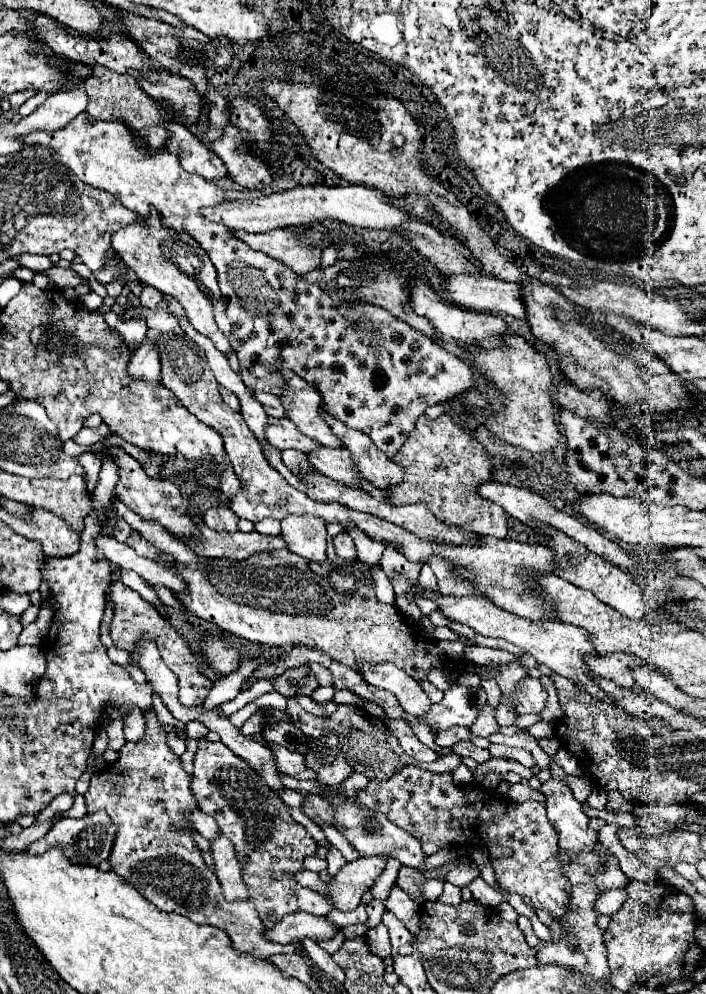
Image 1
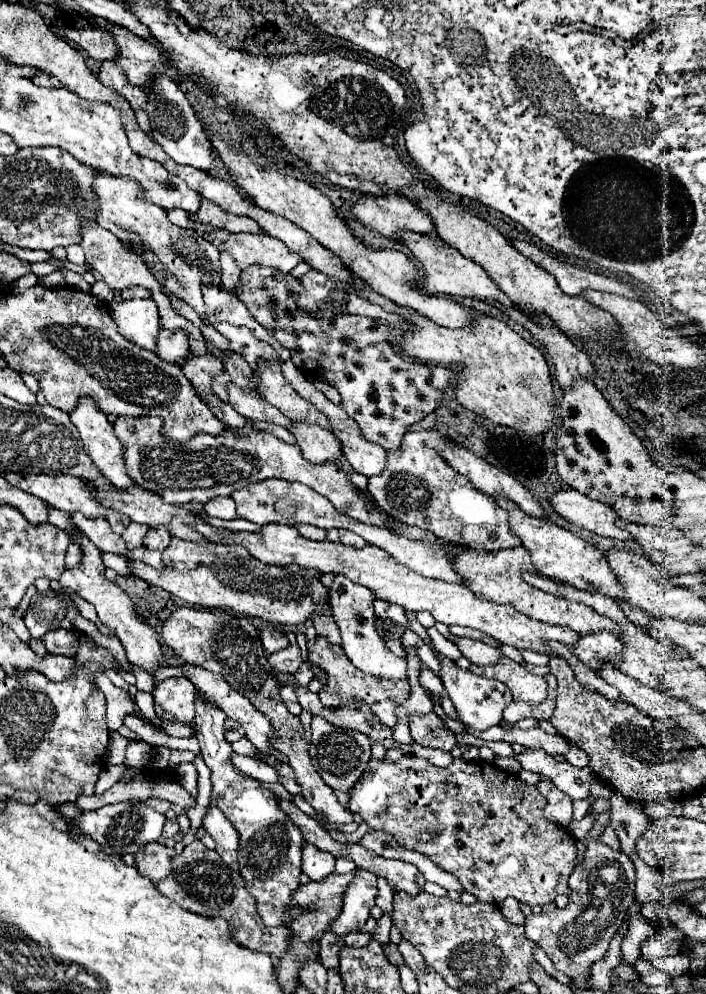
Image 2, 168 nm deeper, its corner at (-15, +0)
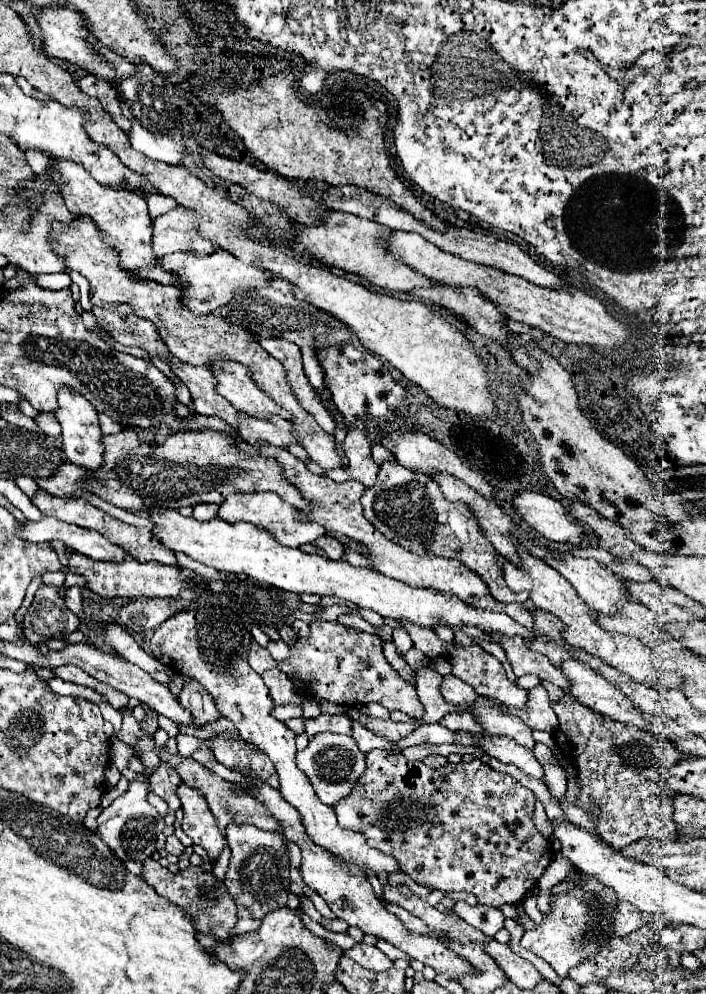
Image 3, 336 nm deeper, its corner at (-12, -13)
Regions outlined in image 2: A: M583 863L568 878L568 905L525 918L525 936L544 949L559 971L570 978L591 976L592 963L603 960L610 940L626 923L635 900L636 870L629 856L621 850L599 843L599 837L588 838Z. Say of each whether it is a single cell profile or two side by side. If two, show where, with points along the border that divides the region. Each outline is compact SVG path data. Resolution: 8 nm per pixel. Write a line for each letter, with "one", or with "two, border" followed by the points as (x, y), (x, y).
A: one

